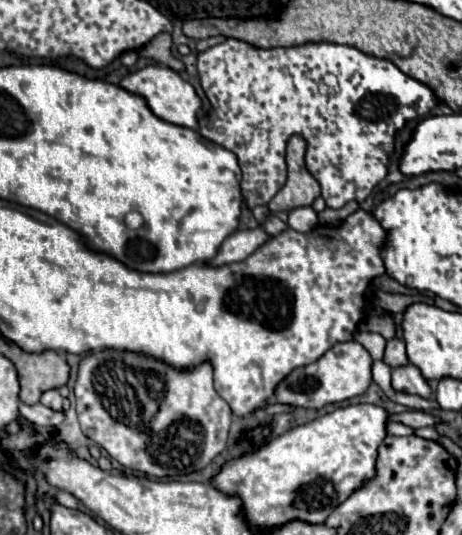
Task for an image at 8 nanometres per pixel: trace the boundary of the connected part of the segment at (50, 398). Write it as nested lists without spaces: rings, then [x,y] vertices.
[[[50,389],[50,391],[46,391],[44,395],[42,395],[42,399],[40,399],[46,407],[50,407],[50,409],[54,409],[54,411],[62,411],[62,395],[56,391],[56,389]]]

